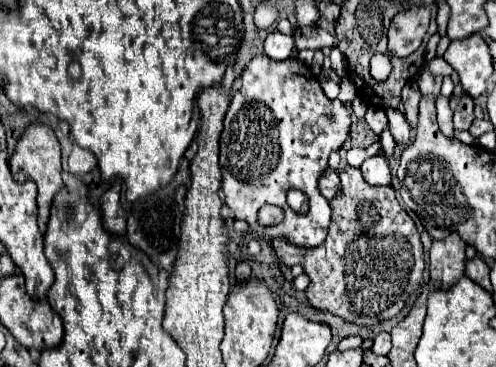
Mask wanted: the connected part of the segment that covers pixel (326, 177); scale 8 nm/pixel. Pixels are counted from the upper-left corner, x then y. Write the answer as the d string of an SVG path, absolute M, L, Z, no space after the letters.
M326 168L324 174L320 174L320 182L318 182L318 190L324 198L332 200L336 196L336 192L340 190L340 178L338 172L332 168Z

